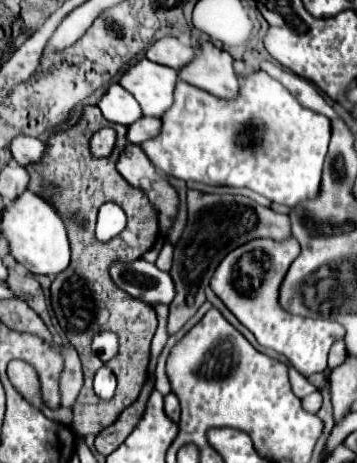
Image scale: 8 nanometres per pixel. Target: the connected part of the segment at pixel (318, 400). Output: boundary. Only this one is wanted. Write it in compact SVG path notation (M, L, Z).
M314 391L312 395L308 395L308 397L302 399L302 407L304 407L308 413L318 413L320 405L322 405L322 397L320 397L318 391Z

